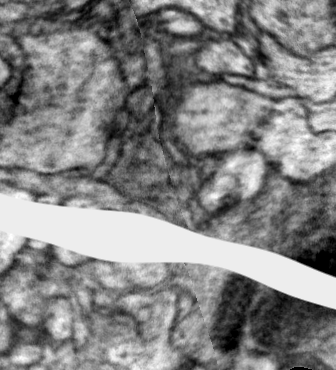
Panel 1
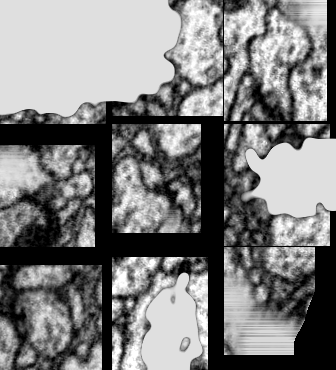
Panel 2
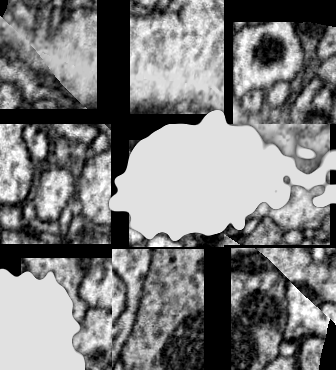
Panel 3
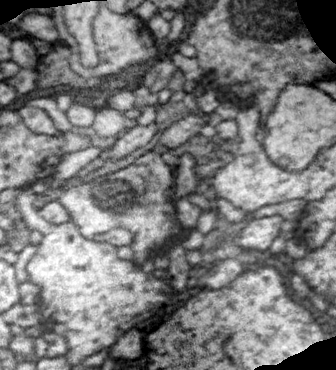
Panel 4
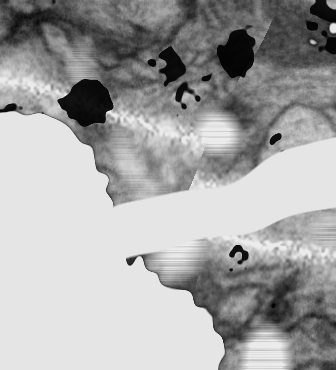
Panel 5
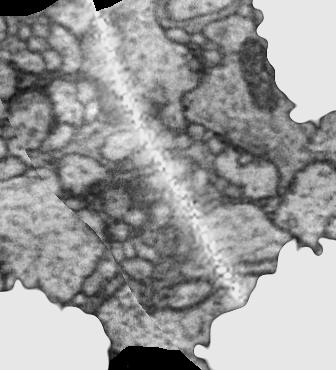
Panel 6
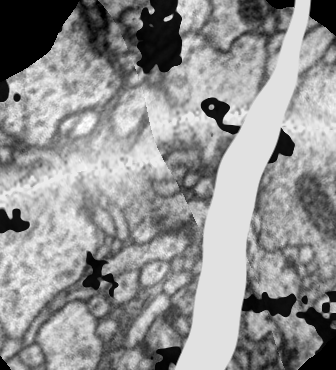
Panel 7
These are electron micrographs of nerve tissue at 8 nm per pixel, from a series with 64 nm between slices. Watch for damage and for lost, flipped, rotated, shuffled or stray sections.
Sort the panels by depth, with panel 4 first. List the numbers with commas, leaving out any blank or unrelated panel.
4, 5, 2, 6, 1, 7, 3

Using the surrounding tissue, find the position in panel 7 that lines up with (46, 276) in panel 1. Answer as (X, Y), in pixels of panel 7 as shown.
(129, 323)

